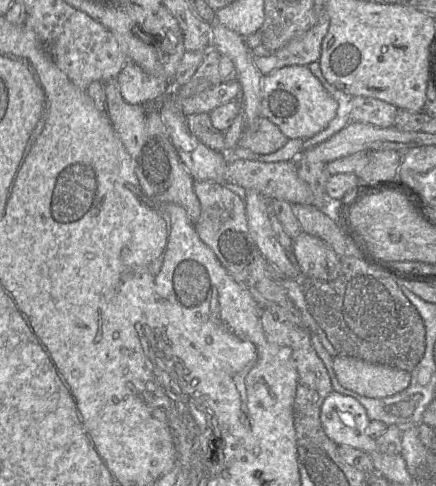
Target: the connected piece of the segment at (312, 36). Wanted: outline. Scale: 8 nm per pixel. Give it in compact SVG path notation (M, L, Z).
M319 17L317 23L303 35L271 52L268 56L253 57L253 63L262 76L286 66L309 64L319 61L321 46L329 29L328 17Z

